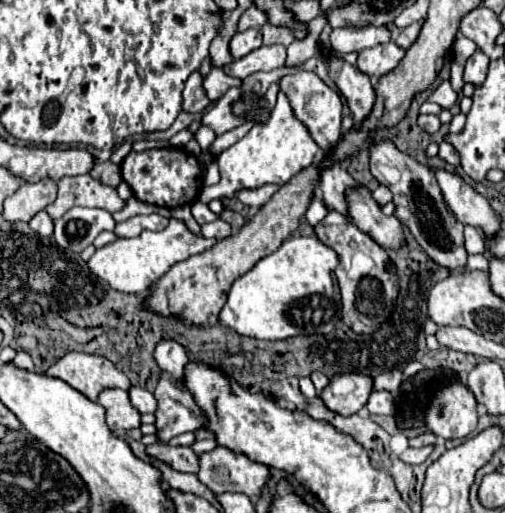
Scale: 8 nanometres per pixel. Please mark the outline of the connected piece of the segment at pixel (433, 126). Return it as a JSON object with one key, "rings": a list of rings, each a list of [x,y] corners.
{"rings":[[[420,115],[418,125],[428,133],[436,133],[440,129],[440,119],[436,115]]]}

